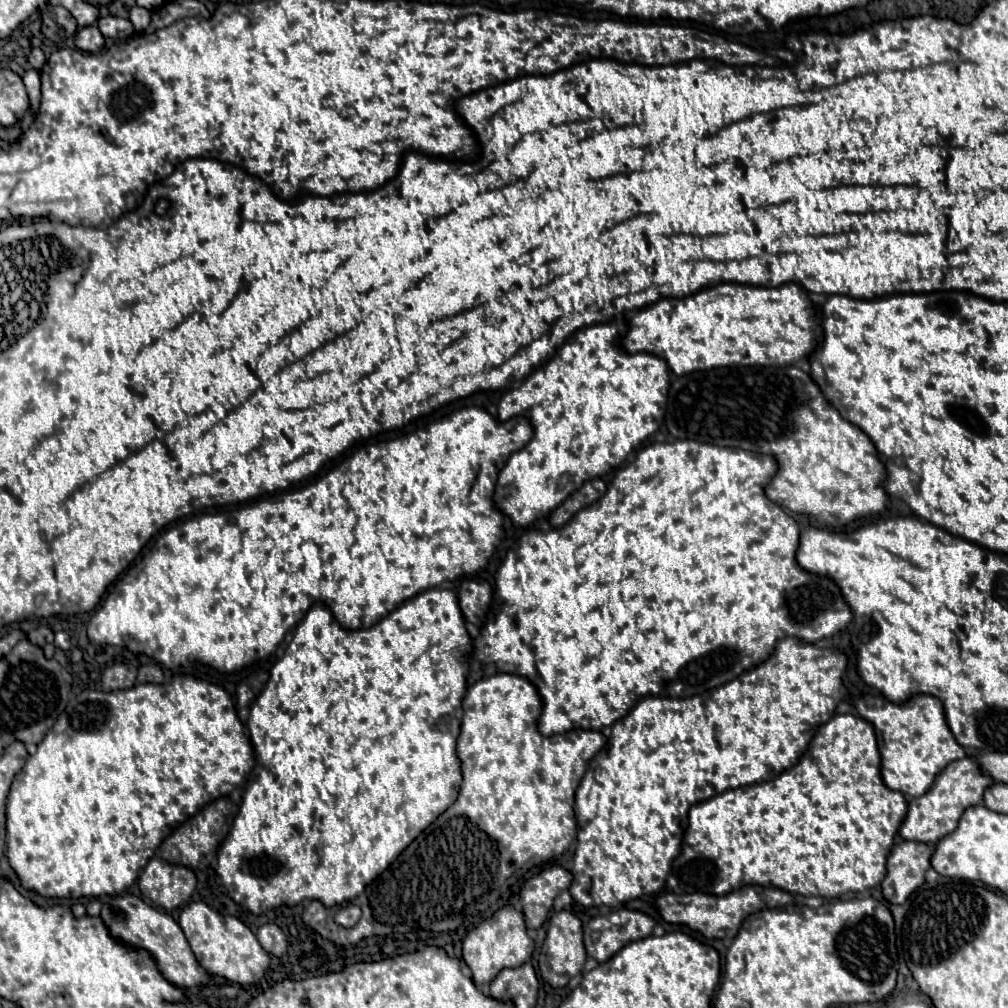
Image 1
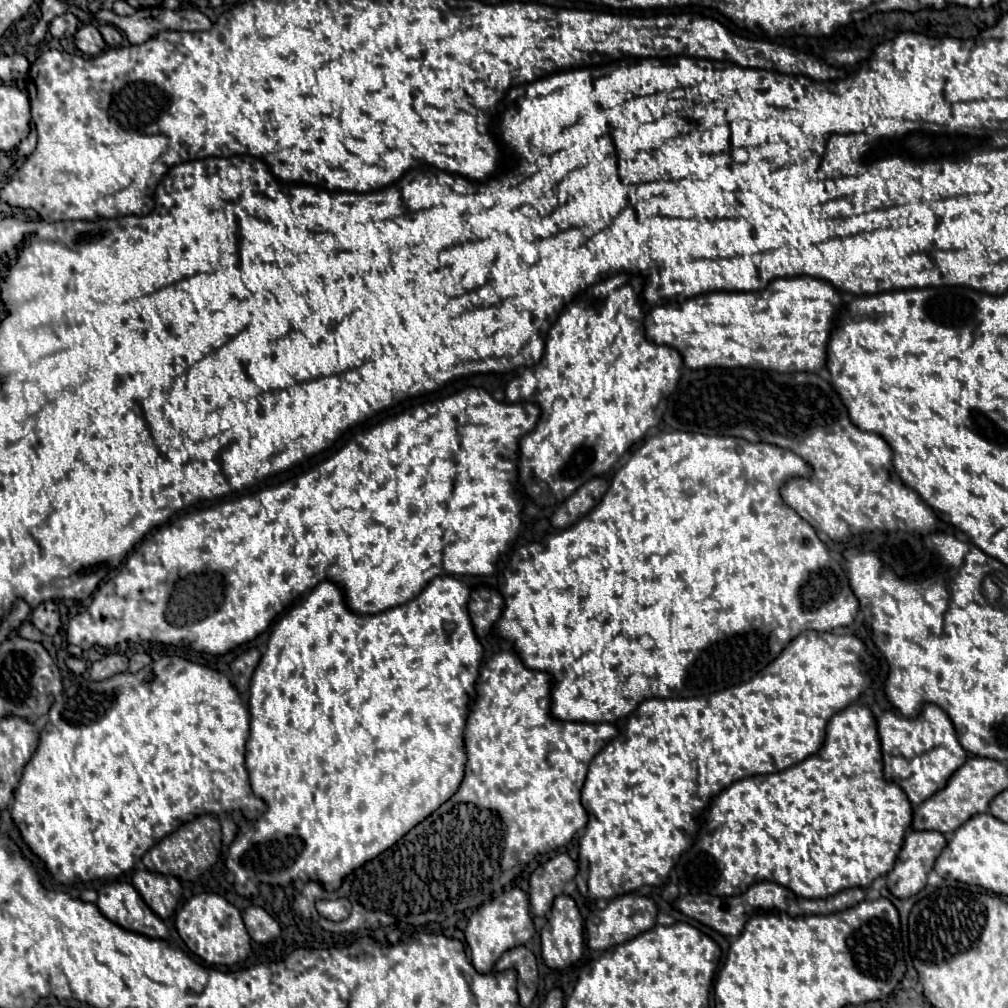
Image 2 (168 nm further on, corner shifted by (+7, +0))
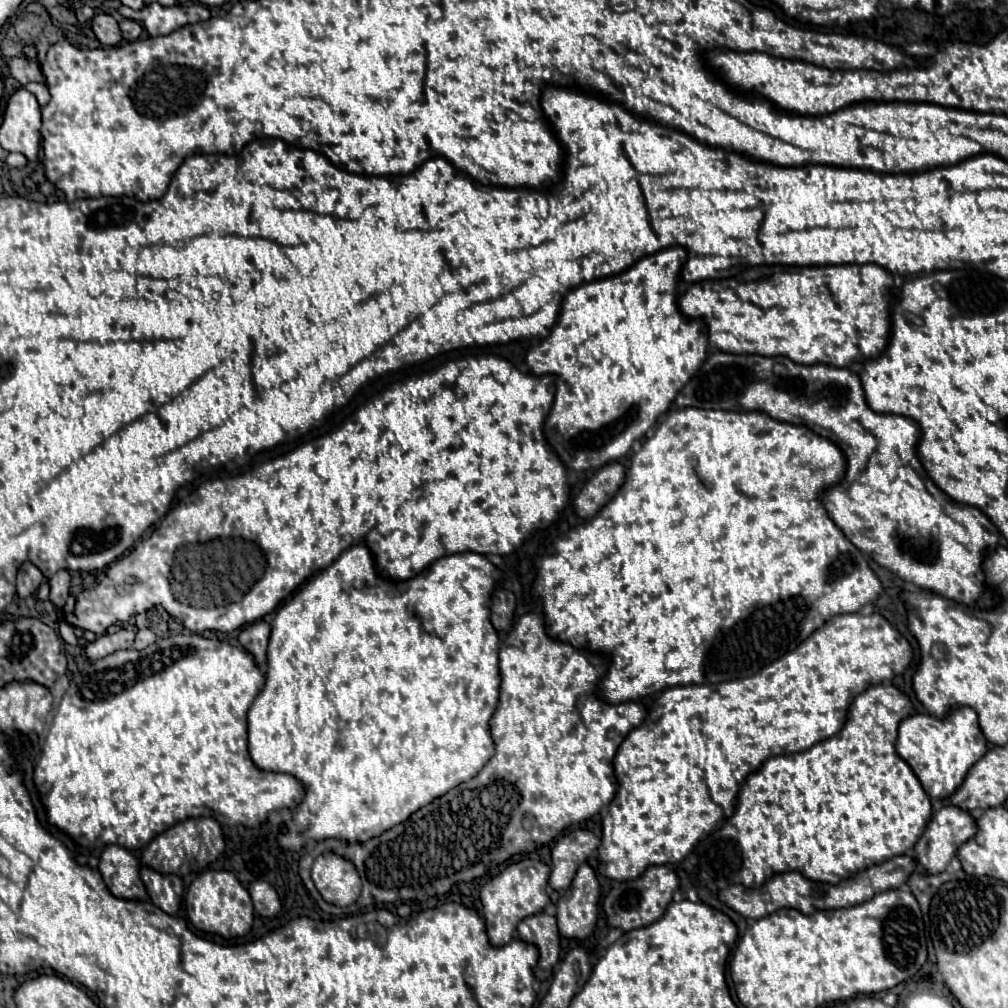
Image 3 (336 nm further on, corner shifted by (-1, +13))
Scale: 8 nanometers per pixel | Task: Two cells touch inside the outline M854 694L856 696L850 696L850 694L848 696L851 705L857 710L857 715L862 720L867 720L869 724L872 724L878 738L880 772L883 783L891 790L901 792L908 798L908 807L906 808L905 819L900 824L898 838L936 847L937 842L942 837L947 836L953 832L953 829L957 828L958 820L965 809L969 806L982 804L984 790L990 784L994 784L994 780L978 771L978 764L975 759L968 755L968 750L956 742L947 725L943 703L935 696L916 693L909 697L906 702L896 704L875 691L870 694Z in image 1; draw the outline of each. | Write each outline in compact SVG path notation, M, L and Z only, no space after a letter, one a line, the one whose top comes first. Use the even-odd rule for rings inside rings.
M873 691L873 693L854 693L856 696L848 696L848 699L857 715L862 720L867 720L872 724L875 735L878 738L878 750L880 755L880 772L883 783L891 790L896 790L904 794L906 798L914 798L922 796L922 793L927 792L930 784L933 784L934 777L941 769L945 768L946 764L954 762L957 759L962 759L968 756L968 750L962 748L953 737L953 733L947 725L943 703L935 696L930 694L916 693L909 697L906 702L896 704L887 699L881 693Z
M970 755L946 764L937 773L937 777L934 777L927 792L922 793L922 796L908 798L908 807L905 819L900 824L898 838L936 847L942 837L957 828L958 820L965 809L982 804L984 790L990 784L994 784L994 780L978 771L978 764Z

